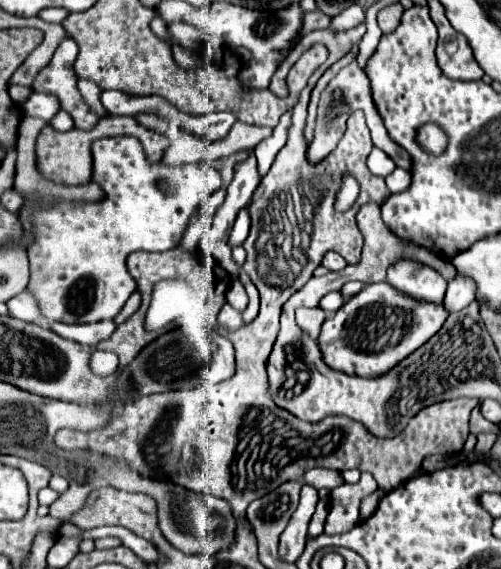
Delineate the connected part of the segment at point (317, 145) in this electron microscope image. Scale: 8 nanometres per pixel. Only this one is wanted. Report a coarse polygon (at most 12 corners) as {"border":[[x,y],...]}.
{"border":[[356,64],[342,68],[318,104],[308,160],[336,148],[346,120],[366,114],[374,146],[410,170],[412,158],[390,140]]}

